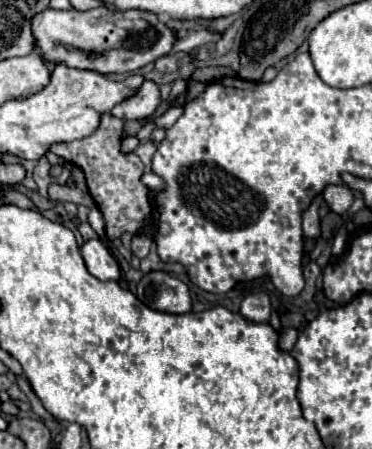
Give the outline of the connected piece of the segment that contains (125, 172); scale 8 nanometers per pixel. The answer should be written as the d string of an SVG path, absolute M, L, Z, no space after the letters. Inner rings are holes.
M103 115L99 129L85 139L71 141L71 143L55 143L51 145L51 153L79 165L85 173L89 191L105 215L105 231L109 239L121 237L125 231L131 235L141 233L145 227L149 227L153 221L153 203L151 203L151 191L139 181L143 175L143 163L137 155L129 153L123 155L119 151L123 139L123 121L113 115Z

